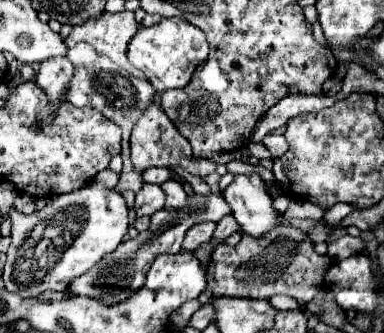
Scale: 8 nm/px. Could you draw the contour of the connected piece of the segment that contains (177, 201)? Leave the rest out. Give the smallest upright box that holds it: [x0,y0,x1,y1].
[161,179,187,209]

